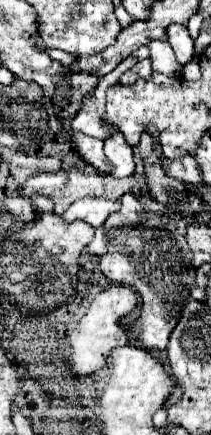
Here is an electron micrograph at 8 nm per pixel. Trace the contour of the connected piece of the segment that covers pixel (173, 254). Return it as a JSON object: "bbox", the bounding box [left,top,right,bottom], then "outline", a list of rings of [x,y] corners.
{"bbox":[99,150,195,350],"outline":[[[134,150],[134,160],[134,179],[139,183],[141,196],[136,198],[133,194],[125,194],[123,210],[107,218],[104,227],[109,232],[109,252],[100,257],[99,266],[109,280],[133,286],[139,294],[143,312],[137,324],[131,324],[129,328],[137,334],[137,338],[143,338],[143,348],[165,350],[169,336],[181,318],[183,306],[189,300],[189,292],[195,286],[195,266],[191,264],[193,252],[185,238],[187,220],[161,214],[163,206],[149,196],[144,162],[137,150]]]}

